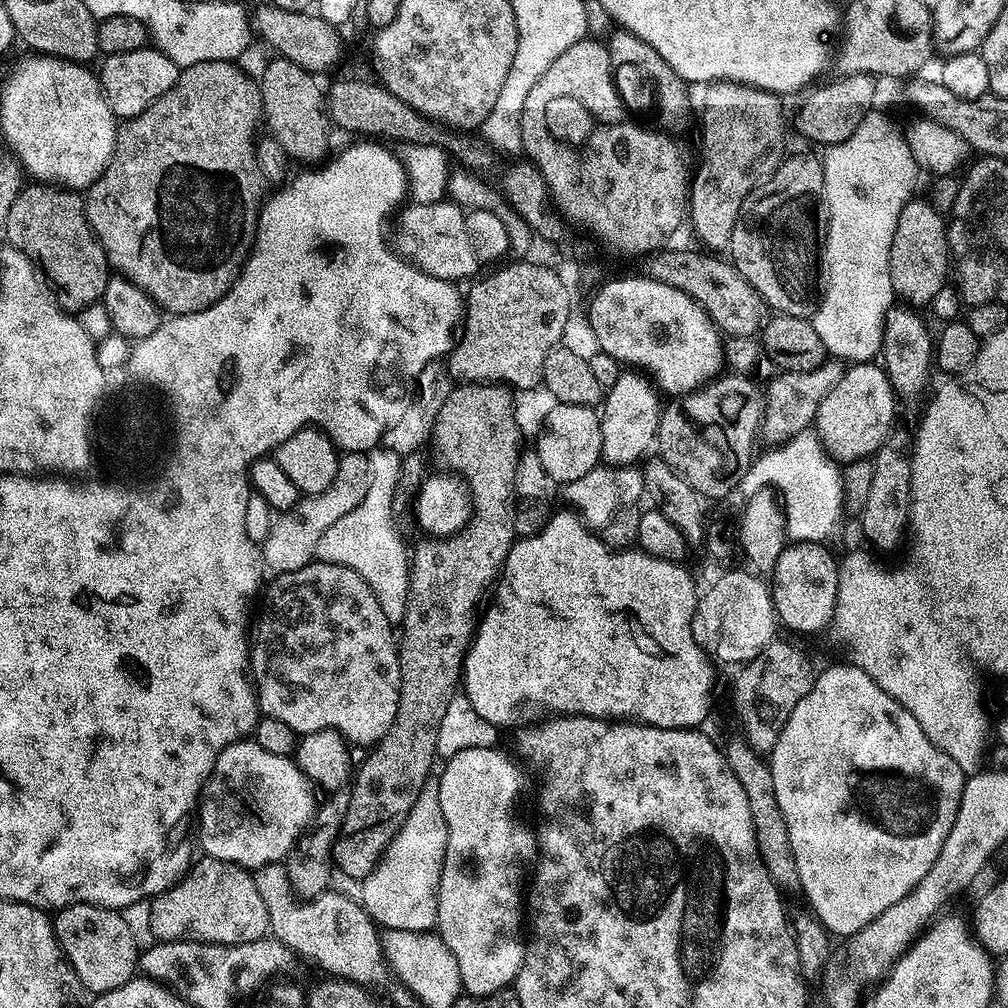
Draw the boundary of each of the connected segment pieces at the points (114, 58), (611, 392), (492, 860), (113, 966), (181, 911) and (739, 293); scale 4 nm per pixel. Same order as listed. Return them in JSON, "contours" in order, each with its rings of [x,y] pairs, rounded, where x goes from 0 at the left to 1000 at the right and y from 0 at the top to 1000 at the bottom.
{"contours":[[[[154,46],[129,50],[121,54],[106,54],[98,61],[97,74],[99,87],[107,99],[109,109],[120,120],[128,119],[130,115],[141,113],[165,89],[175,84],[181,68],[177,66],[166,54]]],[[[616,368],[613,379],[602,386],[597,398],[597,453],[605,460],[630,461],[652,439],[655,431],[657,393],[652,382],[638,368]]],[[[487,741],[480,743],[464,743],[458,744],[457,747],[450,748],[449,751],[446,751],[442,754],[441,760],[438,766],[435,766],[435,773],[437,775],[437,795],[438,796],[438,812],[442,812],[442,823],[444,824],[444,830],[442,831],[442,847],[440,848],[440,858],[438,859],[438,867],[437,868],[437,878],[435,879],[435,903],[433,904],[433,920],[432,924],[438,931],[438,935],[442,935],[442,938],[446,942],[446,946],[450,946],[450,954],[454,954],[454,966],[456,967],[456,979],[459,981],[463,987],[466,988],[481,988],[482,986],[490,986],[494,982],[498,982],[499,980],[505,979],[511,973],[512,967],[514,966],[514,962],[518,958],[518,954],[520,953],[520,942],[522,939],[521,930],[516,929],[516,917],[518,921],[518,914],[521,912],[522,905],[518,900],[518,890],[522,885],[522,877],[519,877],[520,873],[520,860],[523,859],[524,856],[527,855],[528,852],[533,852],[534,849],[534,829],[531,824],[527,825],[526,822],[523,821],[522,818],[519,817],[518,814],[512,811],[512,793],[516,790],[516,777],[519,776],[520,770],[516,767],[516,762],[511,758],[510,755],[507,754],[506,751],[503,750],[500,746],[495,746],[495,741]]],[[[70,897],[67,901],[61,901],[55,906],[54,920],[56,933],[67,951],[67,957],[71,964],[79,972],[80,981],[91,983],[91,986],[108,984],[117,978],[121,978],[127,972],[132,971],[137,964],[137,939],[135,940],[135,929],[127,918],[127,913],[122,904],[114,901],[102,901],[92,897]]],[[[211,849],[195,852],[187,864],[159,889],[151,890],[147,901],[147,921],[156,934],[198,933],[202,937],[239,937],[261,933],[267,928],[266,904],[260,887],[256,887],[254,870],[247,862],[220,855]]],[[[667,245],[640,253],[638,273],[675,288],[690,302],[697,304],[706,319],[721,334],[749,334],[759,320],[760,303],[748,284],[744,284],[744,280],[740,280],[740,276],[730,269],[729,262],[710,252],[682,250],[679,246]]]]}

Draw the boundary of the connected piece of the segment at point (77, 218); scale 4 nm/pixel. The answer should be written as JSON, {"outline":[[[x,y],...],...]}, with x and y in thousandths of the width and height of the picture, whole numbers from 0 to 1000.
{"outline":[[[51,181],[29,182],[20,189],[18,196],[14,196],[14,204],[10,204],[10,212],[6,212],[2,226],[5,236],[8,237],[5,239],[30,255],[36,265],[48,275],[49,282],[58,291],[61,306],[78,308],[96,301],[102,295],[109,277],[107,251],[103,249],[99,237],[89,224],[83,207],[83,194],[78,189],[57,185]]]}

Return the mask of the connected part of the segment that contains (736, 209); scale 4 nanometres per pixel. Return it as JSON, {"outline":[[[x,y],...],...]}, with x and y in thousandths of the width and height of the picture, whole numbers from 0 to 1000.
{"outline":[[[696,83],[689,88],[688,99],[698,106],[694,115],[694,164],[689,164],[683,192],[683,214],[687,230],[699,242],[699,247],[714,252],[719,249],[728,232],[736,200],[750,186],[764,178],[770,166],[779,158],[778,107],[775,96],[769,91],[744,87],[739,83]]]}

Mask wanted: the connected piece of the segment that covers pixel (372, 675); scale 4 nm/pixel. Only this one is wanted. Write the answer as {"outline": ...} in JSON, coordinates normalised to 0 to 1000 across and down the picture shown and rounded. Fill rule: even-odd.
{"outline":[[[311,558],[290,568],[280,568],[273,572],[270,580],[260,587],[262,600],[258,603],[258,612],[253,612],[252,622],[248,627],[248,674],[254,684],[254,696],[257,705],[268,712],[276,712],[276,716],[284,716],[288,724],[295,728],[305,728],[315,724],[329,724],[335,727],[346,739],[351,740],[355,734],[367,734],[370,739],[376,735],[369,726],[373,726],[373,714],[369,714],[369,702],[373,702],[373,694],[381,690],[397,690],[397,648],[395,646],[395,631],[391,620],[384,615],[376,600],[375,593],[368,582],[351,565],[339,561]]]}

